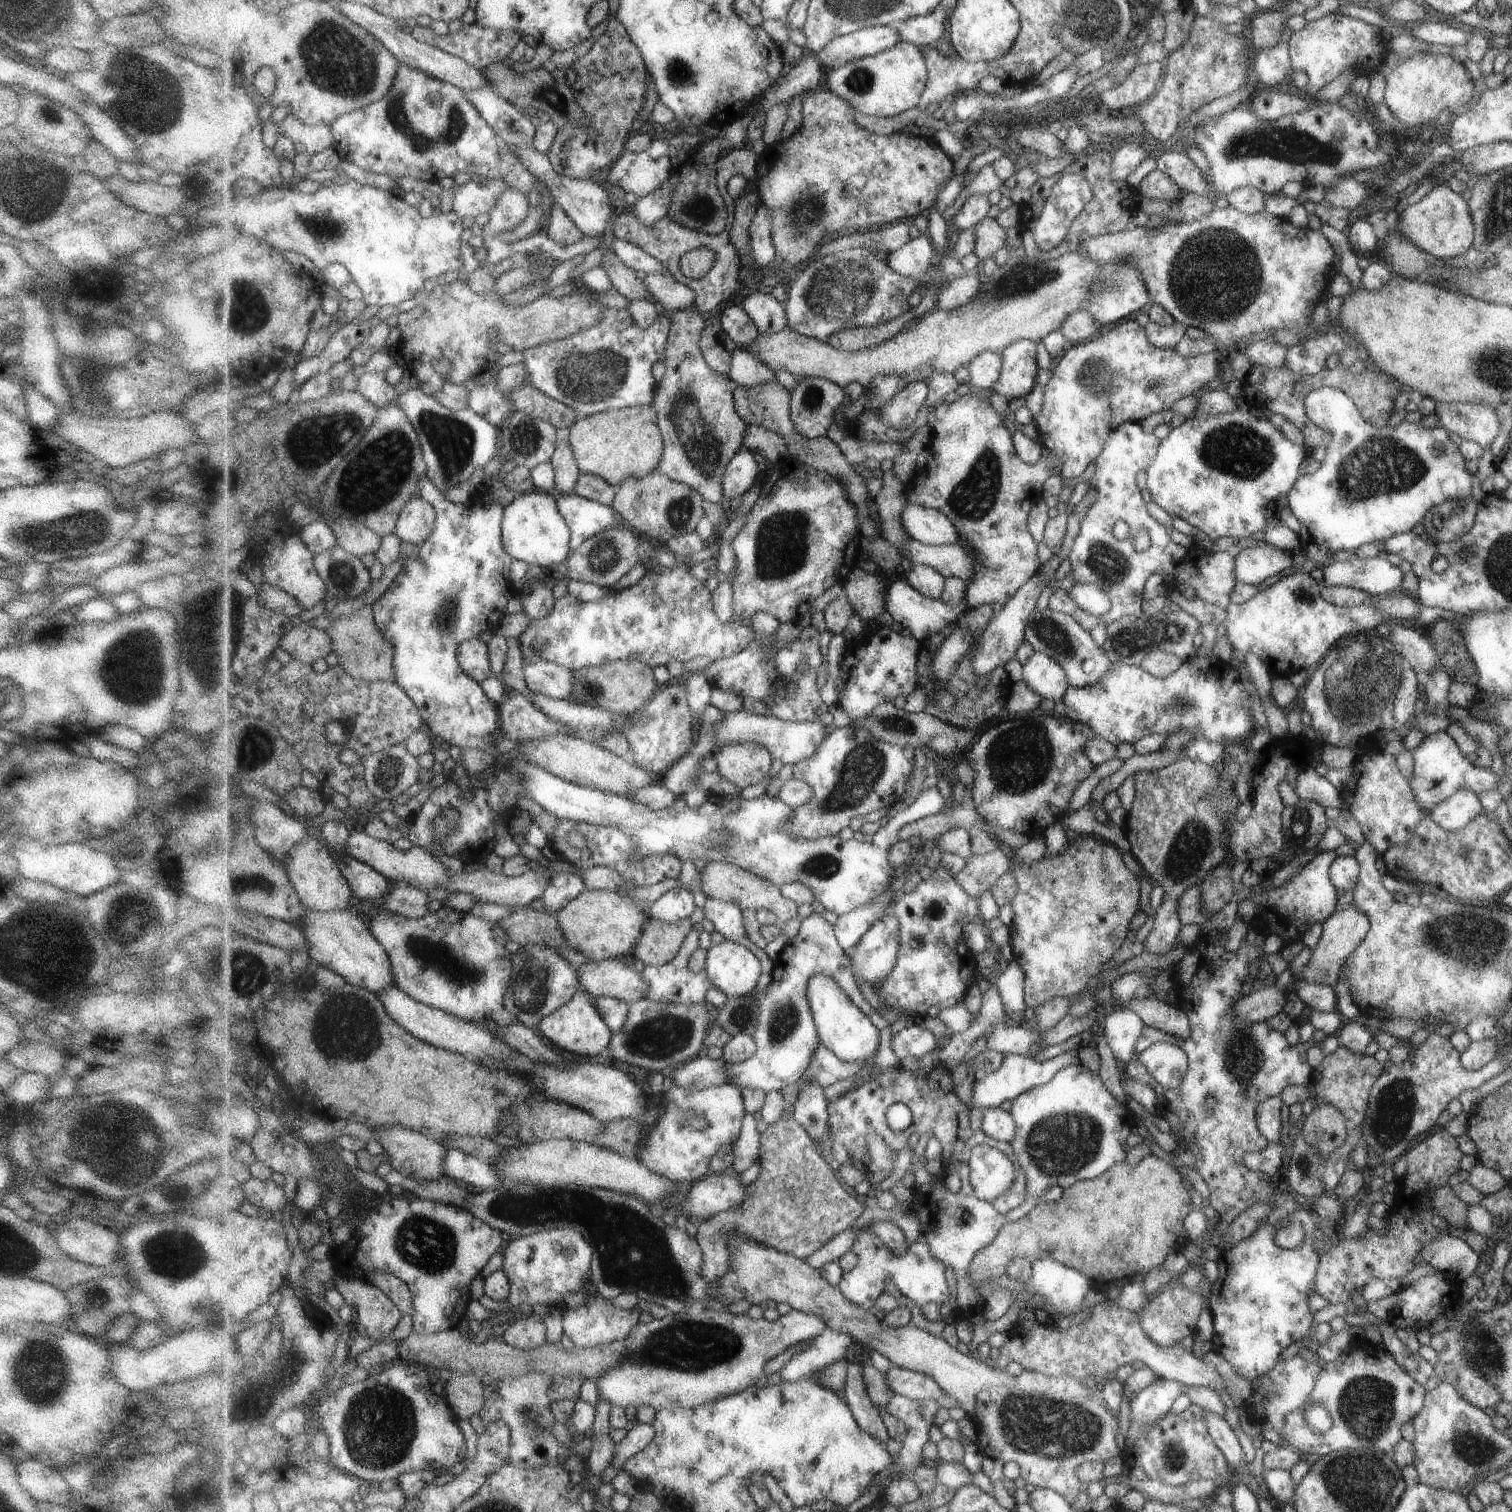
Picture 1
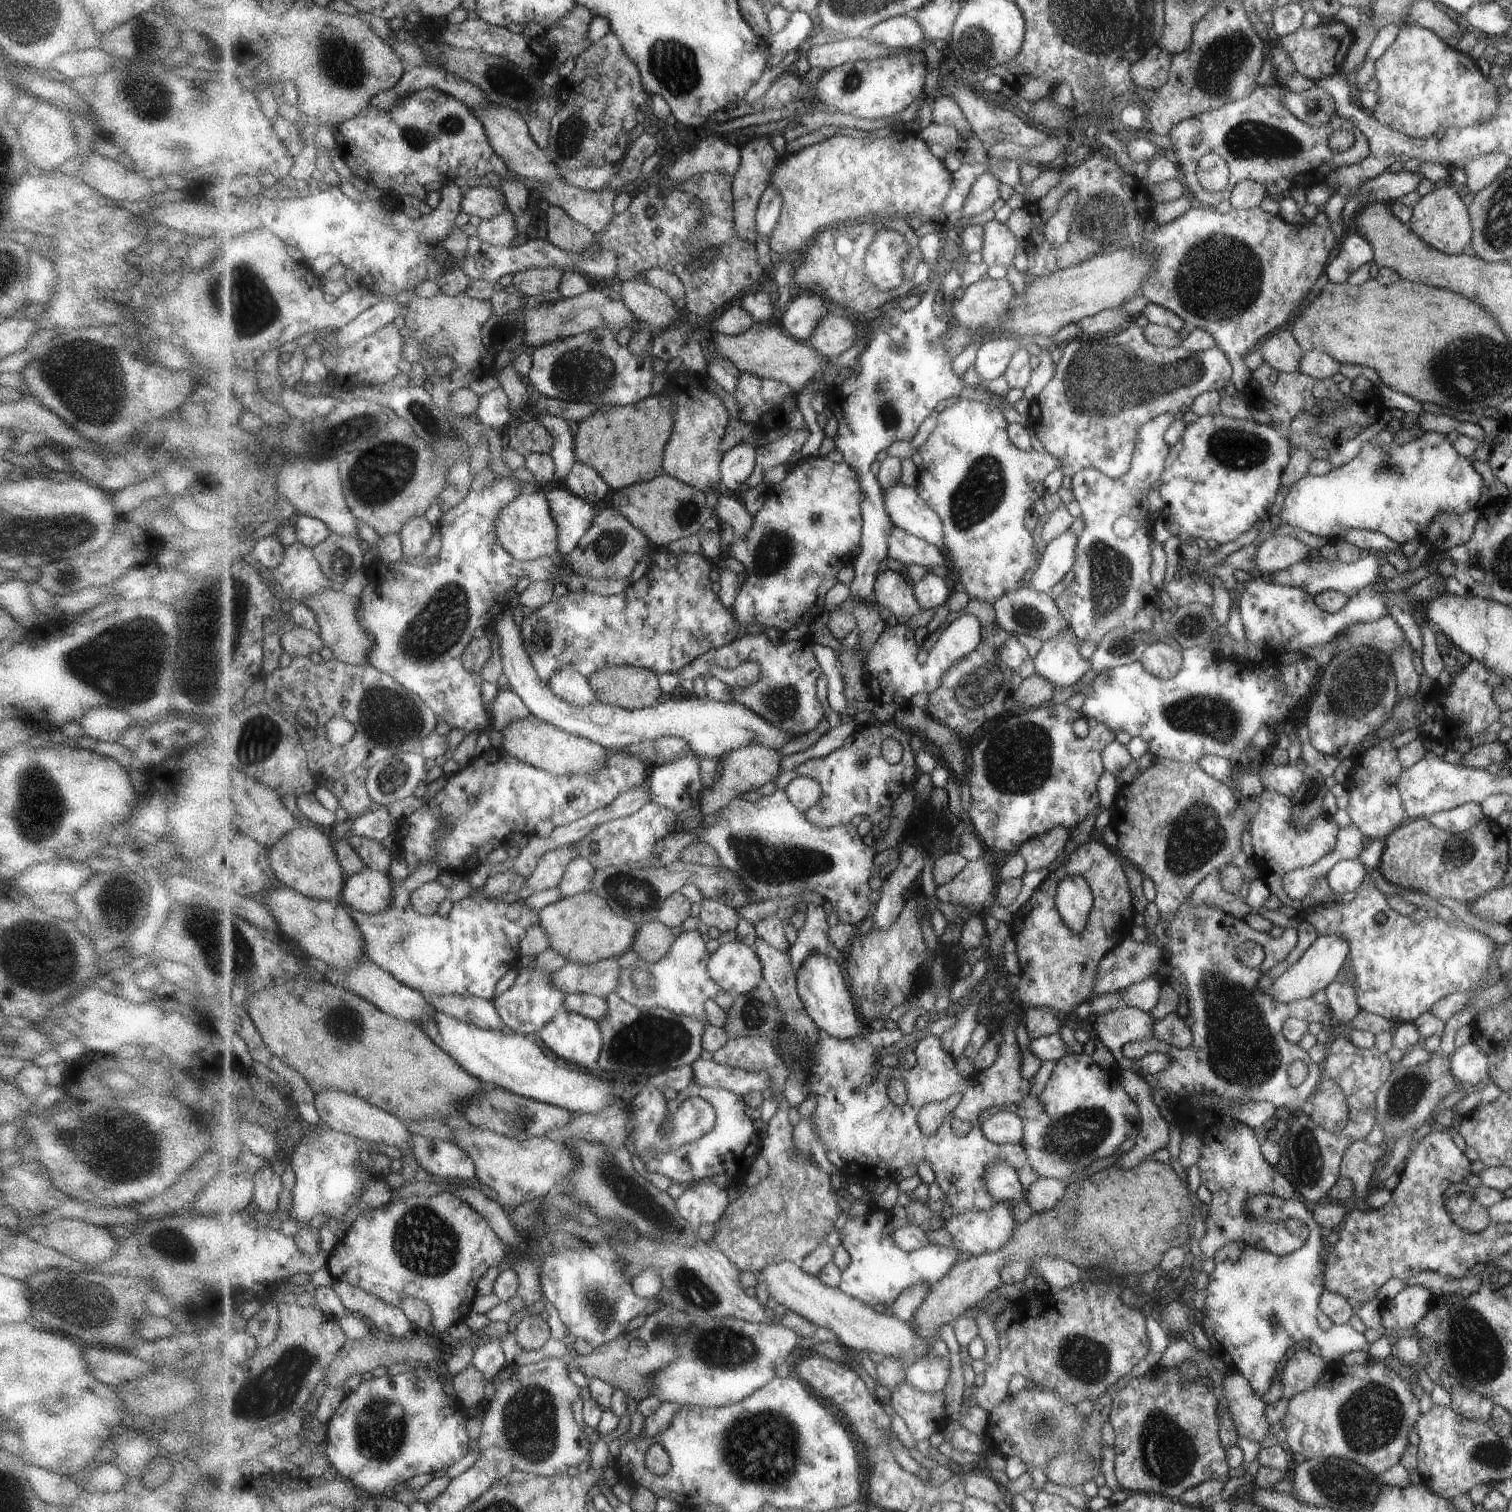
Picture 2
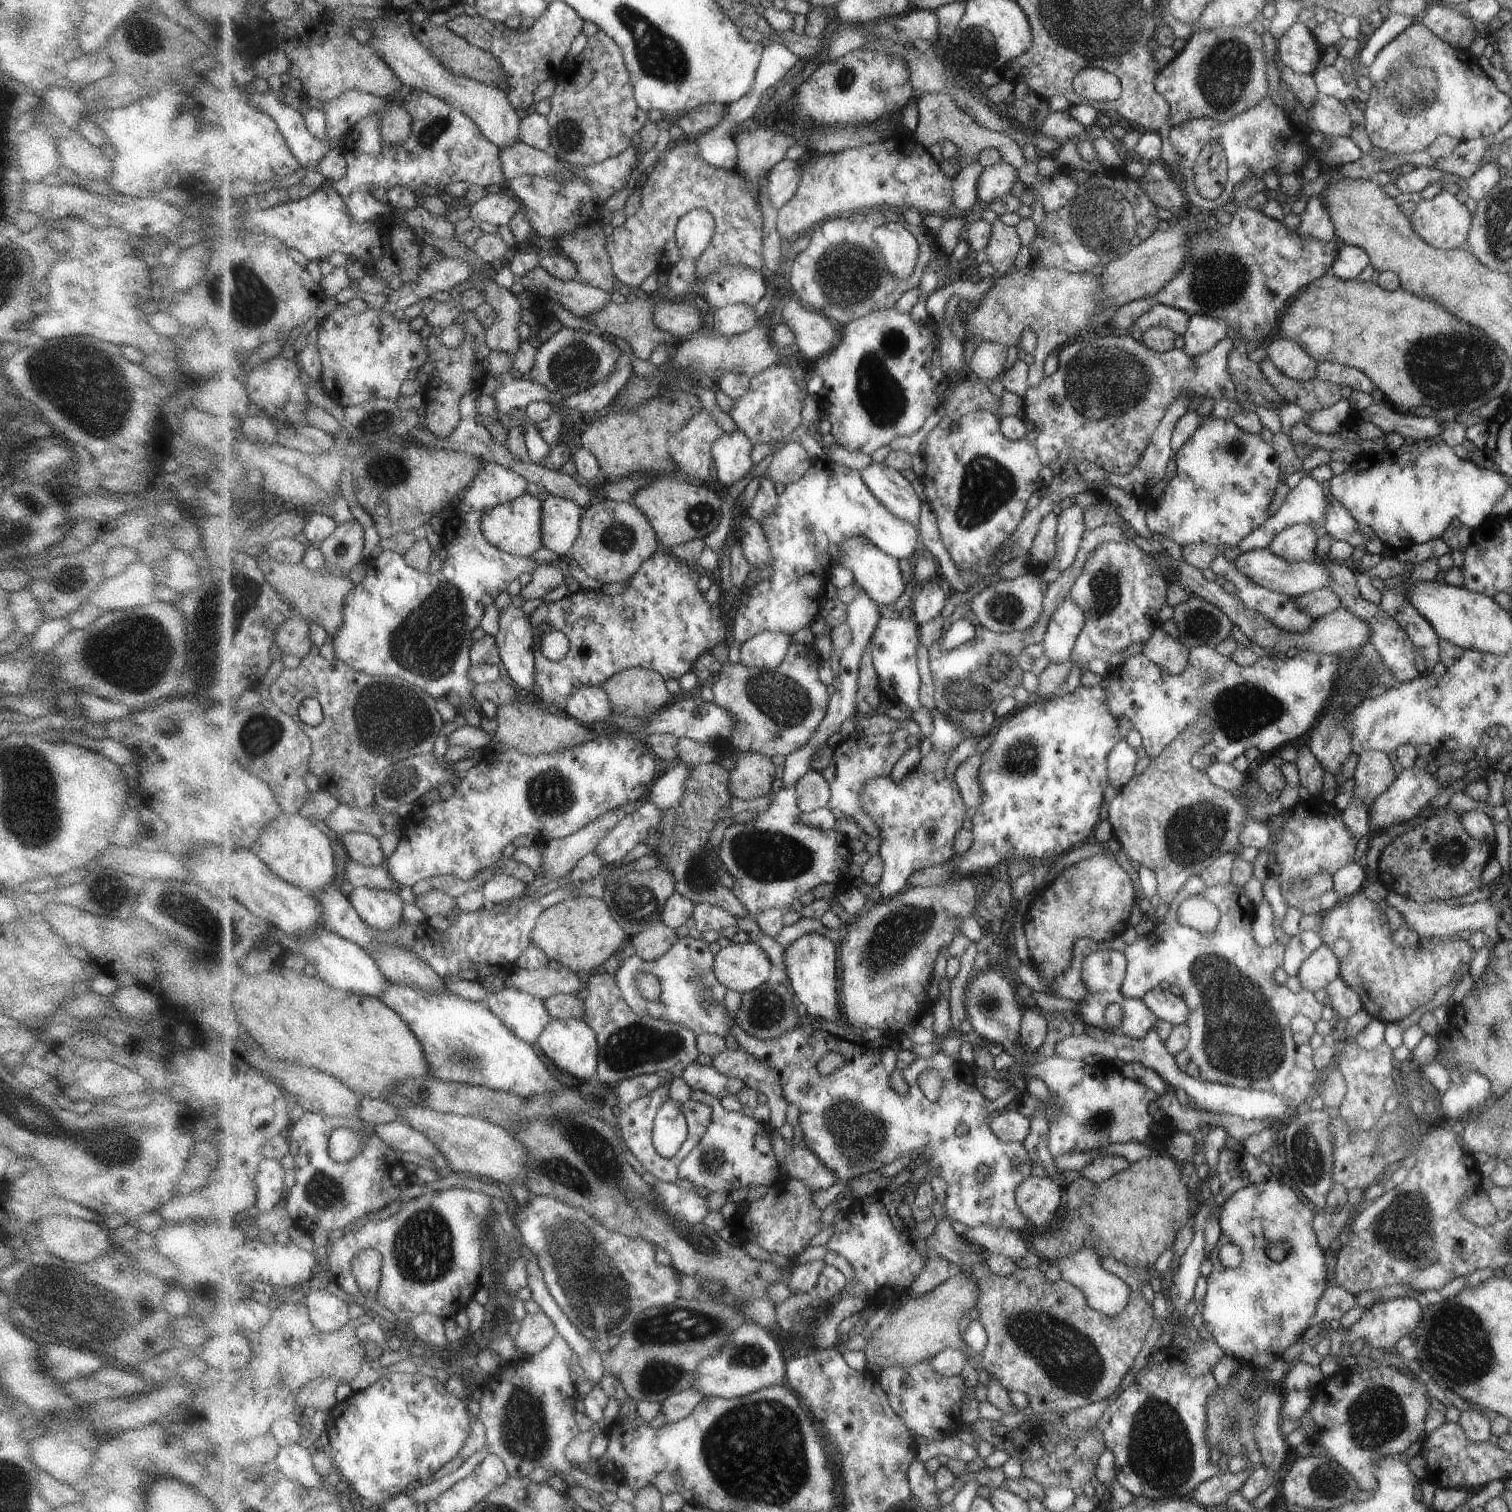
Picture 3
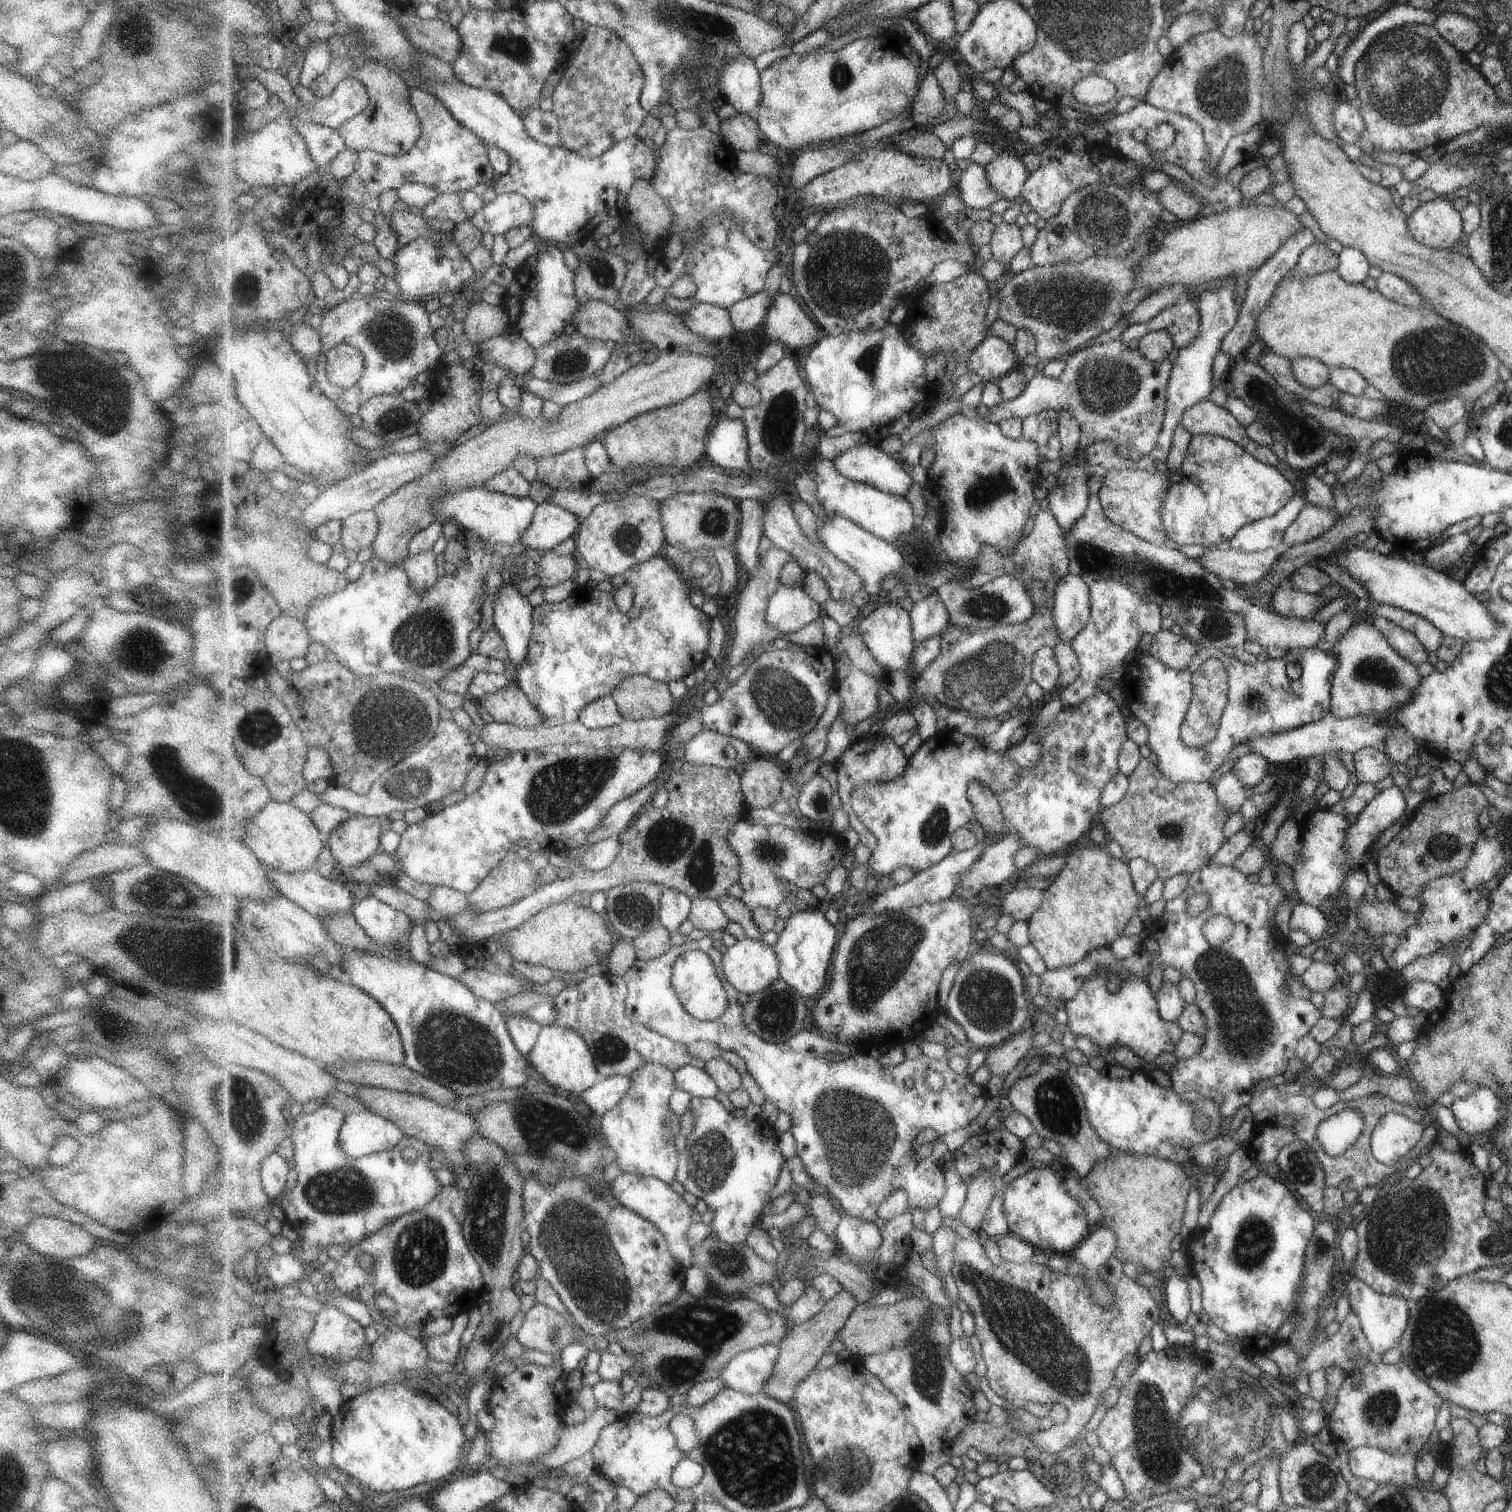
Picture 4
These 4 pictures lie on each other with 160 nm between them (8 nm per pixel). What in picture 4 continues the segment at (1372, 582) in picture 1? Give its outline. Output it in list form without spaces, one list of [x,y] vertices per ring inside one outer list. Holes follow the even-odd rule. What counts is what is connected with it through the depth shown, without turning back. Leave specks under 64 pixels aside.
[[[1213,547],[1213,550],[1207,550],[1196,558],[1196,562],[1215,576],[1233,581],[1236,586],[1248,586],[1269,574],[1277,558],[1280,558],[1280,555],[1275,547],[1250,552],[1233,548],[1219,550]]]

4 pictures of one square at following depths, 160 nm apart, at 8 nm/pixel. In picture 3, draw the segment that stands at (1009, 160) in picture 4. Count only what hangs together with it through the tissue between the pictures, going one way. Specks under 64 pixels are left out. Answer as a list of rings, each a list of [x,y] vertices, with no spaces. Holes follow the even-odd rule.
[[[1005,160],[993,167],[988,167],[979,178],[977,207],[986,208],[1001,196],[1005,196],[1007,192],[1011,192],[1018,176],[1018,170],[1015,170]]]

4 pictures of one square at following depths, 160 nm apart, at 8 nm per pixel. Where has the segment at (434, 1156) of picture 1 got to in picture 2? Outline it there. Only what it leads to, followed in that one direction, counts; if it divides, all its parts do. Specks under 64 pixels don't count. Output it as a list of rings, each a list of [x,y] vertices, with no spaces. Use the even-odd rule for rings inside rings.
[[[324,1090],[316,1094],[314,1106],[321,1118],[321,1123],[328,1125],[330,1129],[349,1134],[365,1141],[373,1143],[387,1144],[393,1148],[399,1148],[403,1154],[402,1174],[404,1183],[409,1183],[409,1178],[419,1168],[419,1160],[415,1156],[415,1150],[411,1150],[411,1140],[415,1138],[415,1134],[411,1132],[410,1127],[399,1117],[373,1106],[370,1102],[365,1102],[362,1098],[339,1092],[339,1090]]]

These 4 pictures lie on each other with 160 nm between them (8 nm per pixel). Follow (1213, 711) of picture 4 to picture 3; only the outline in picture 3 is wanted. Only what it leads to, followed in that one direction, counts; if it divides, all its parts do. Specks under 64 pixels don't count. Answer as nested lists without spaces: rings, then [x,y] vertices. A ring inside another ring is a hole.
[[[1200,718],[1187,726],[1186,730],[1179,734],[1158,755],[1149,762],[1149,766],[1131,778],[1120,790],[1120,794],[1111,802],[1109,809],[1105,811],[1105,817],[1112,826],[1113,837],[1121,845],[1121,850],[1127,855],[1128,860],[1135,867],[1143,867],[1151,870],[1156,878],[1156,894],[1160,904],[1169,905],[1177,896],[1178,891],[1186,881],[1195,875],[1199,875],[1215,858],[1221,854],[1239,850],[1239,830],[1245,823],[1266,822],[1271,816],[1285,815],[1300,803],[1298,798],[1298,773],[1295,764],[1282,762],[1279,766],[1281,774],[1285,778],[1285,788],[1277,796],[1274,802],[1262,805],[1255,802],[1245,802],[1240,797],[1222,790],[1209,782],[1203,771],[1196,770],[1192,755],[1197,753],[1205,742],[1208,742],[1209,730],[1207,720]]]

